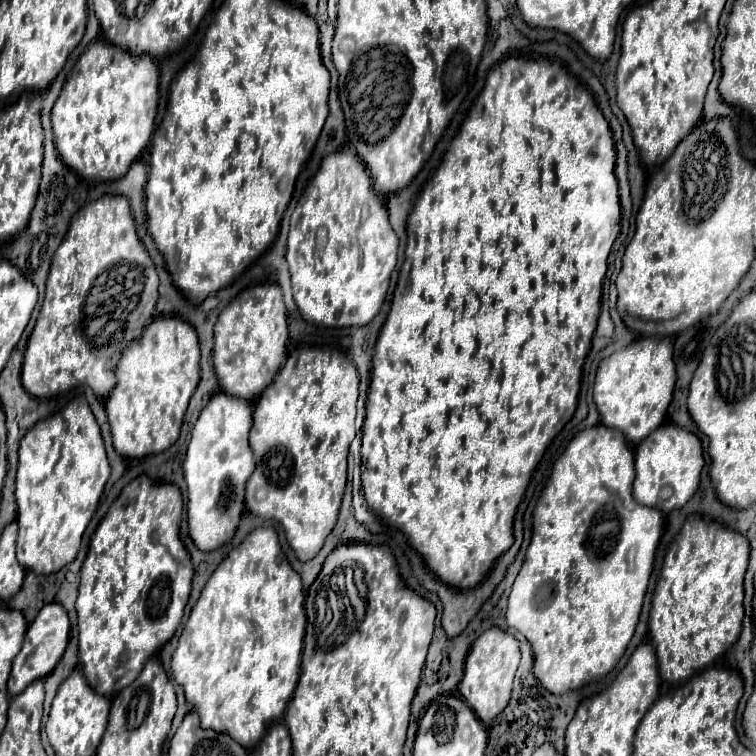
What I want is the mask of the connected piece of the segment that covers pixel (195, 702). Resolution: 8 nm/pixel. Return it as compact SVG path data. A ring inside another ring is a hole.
M264 527L264 529L254 529L250 531L244 541L234 547L224 561L216 567L216 571L208 577L196 605L190 611L190 617L184 625L184 631L178 639L178 647L172 655L172 675L176 679L176 683L180 683L184 687L186 693L186 701L198 711L200 715L200 723L204 729L214 729L214 731L222 731L228 733L230 737L234 737L234 741L238 741L240 745L244 745L246 749L258 745L262 733L266 731L266 727L270 723L276 723L280 719L280 715L286 709L286 703L290 701L294 687L298 683L300 677L300 655L302 655L302 639L304 639L304 629L306 629L306 613L304 613L304 585L298 577L298 573L290 567L288 561L280 561L280 543L278 543L278 533L274 527Z

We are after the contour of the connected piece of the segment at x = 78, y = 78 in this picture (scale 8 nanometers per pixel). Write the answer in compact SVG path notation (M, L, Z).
M94 41L90 43L76 65L72 67L58 101L52 107L52 129L54 145L60 159L72 167L84 179L110 181L126 175L130 163L138 159L142 149L148 145L154 131L158 107L158 67L150 57L138 57L130 51L112 43Z

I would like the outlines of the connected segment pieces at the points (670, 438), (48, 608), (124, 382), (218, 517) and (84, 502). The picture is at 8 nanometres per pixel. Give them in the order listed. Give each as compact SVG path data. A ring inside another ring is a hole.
M664 423L636 447L634 467L636 467L636 479L632 491L634 499L642 505L656 507L668 513L672 509L682 507L700 485L700 471L704 467L702 443L694 433L686 431L684 427Z
M60 603L44 605L40 609L38 617L30 623L30 627L26 631L22 651L12 661L12 671L10 671L10 679L8 679L10 695L22 693L22 689L26 689L26 685L30 685L34 679L50 675L50 671L56 667L56 663L60 661L60 657L66 649L68 633L70 633L70 619L68 619L68 613L64 611L64 607Z
M156 315L146 333L126 347L114 373L118 385L106 397L114 449L132 459L168 449L178 439L188 401L200 381L200 341L194 327L180 317Z
M222 391L208 401L192 427L182 469L188 483L188 531L202 551L218 549L238 527L244 511L244 485L256 465L248 445L250 427L252 405Z
M84 395L28 429L20 441L16 475L20 527L16 557L26 569L48 575L74 561L108 477L110 465L100 427Z

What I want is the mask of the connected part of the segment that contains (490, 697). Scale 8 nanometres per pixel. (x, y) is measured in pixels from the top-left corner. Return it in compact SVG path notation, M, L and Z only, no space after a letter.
M490 627L474 641L474 645L468 653L468 659L466 659L464 679L460 681L458 689L482 723L488 725L508 705L518 663L520 663L518 641L512 635L504 633L502 629Z

